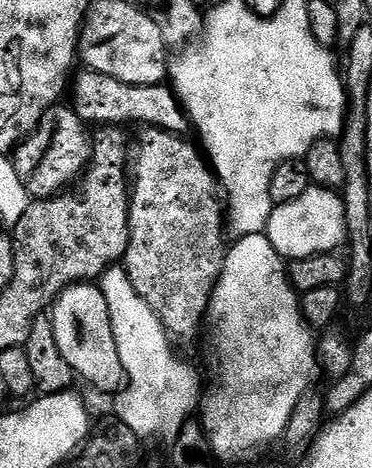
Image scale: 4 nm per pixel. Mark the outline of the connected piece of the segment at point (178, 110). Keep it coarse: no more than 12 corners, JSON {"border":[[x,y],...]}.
{"border":[[82,68],[71,108],[90,126],[190,132],[168,84]]}

